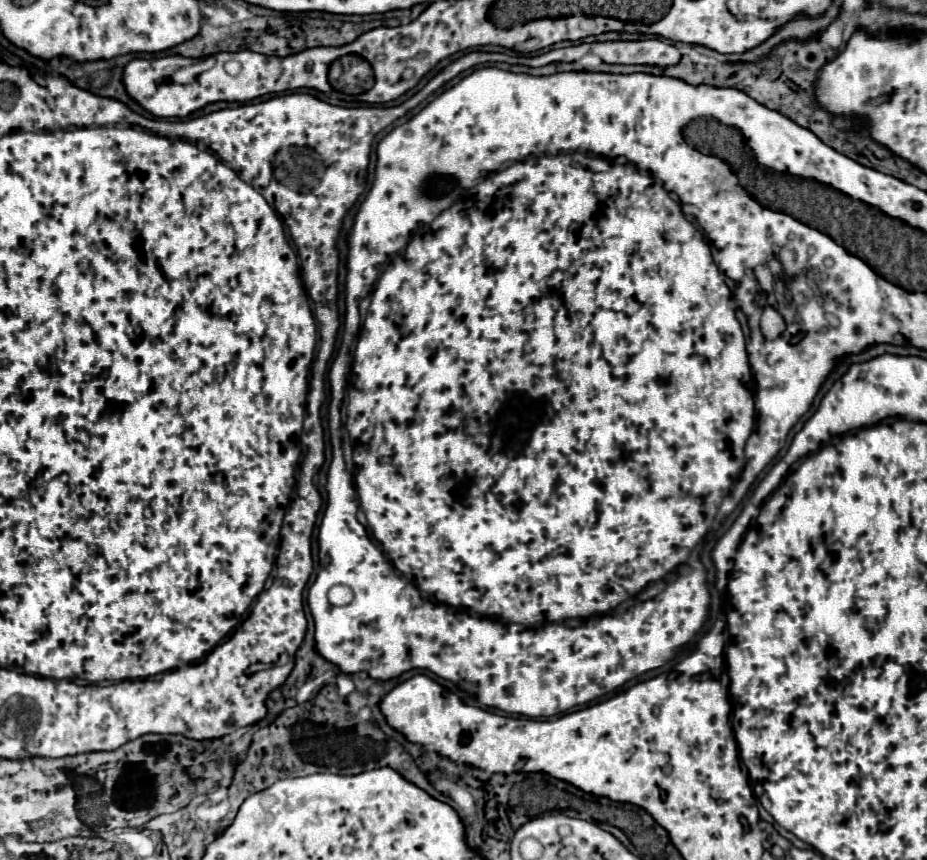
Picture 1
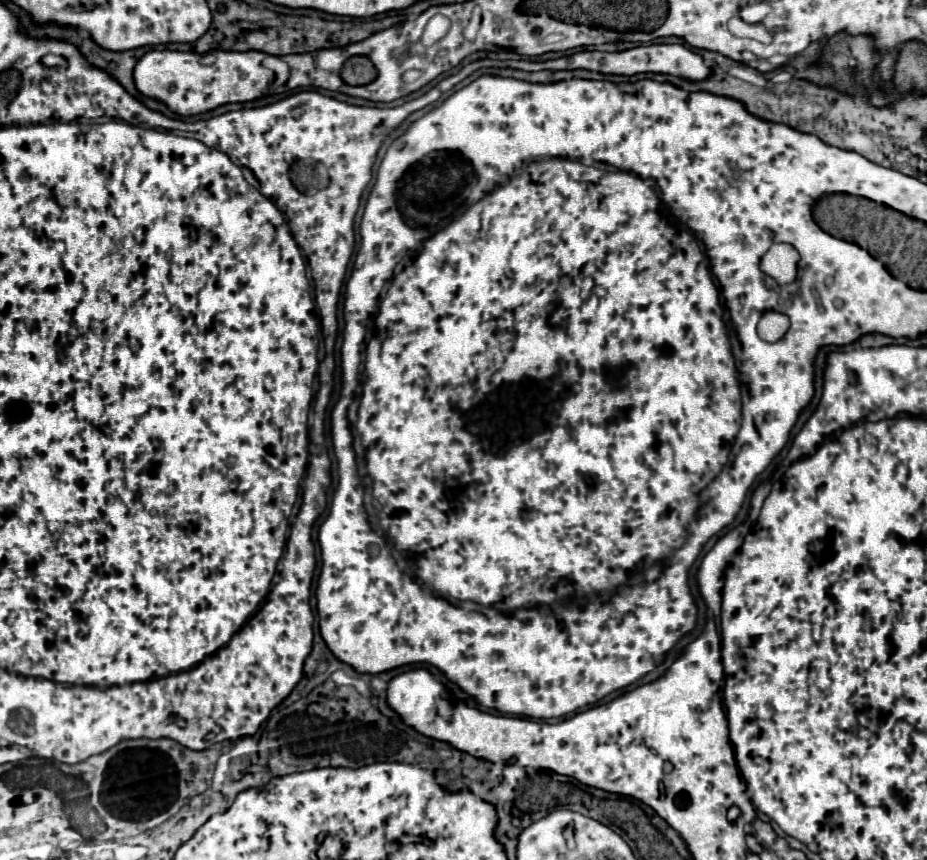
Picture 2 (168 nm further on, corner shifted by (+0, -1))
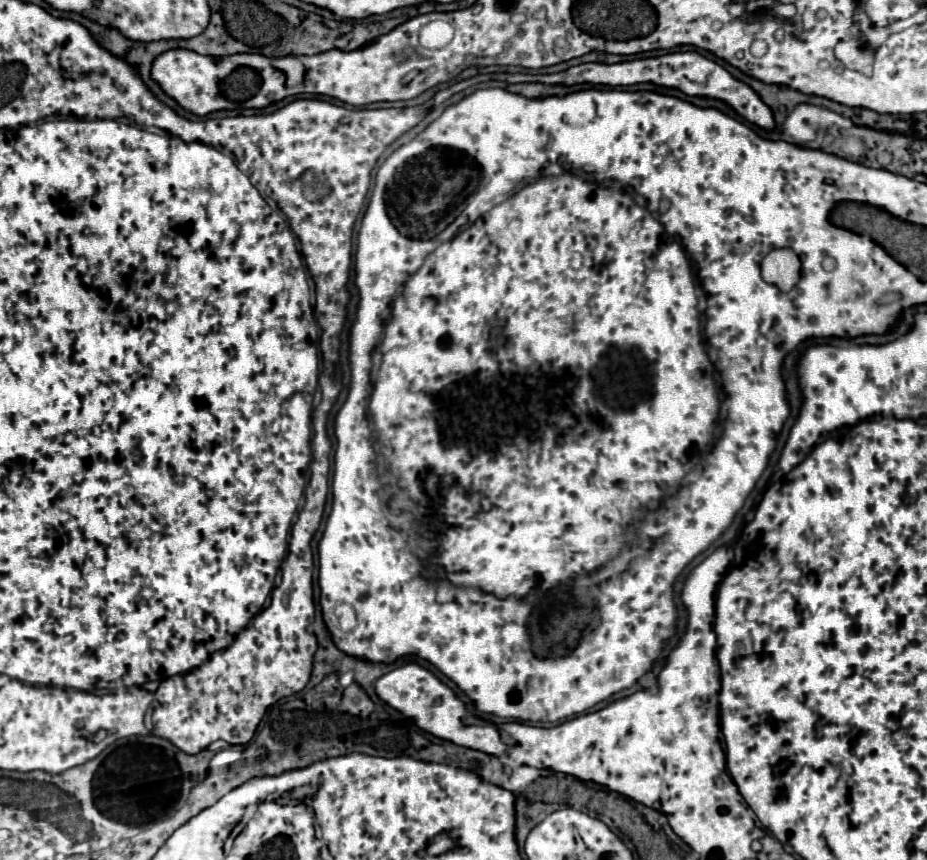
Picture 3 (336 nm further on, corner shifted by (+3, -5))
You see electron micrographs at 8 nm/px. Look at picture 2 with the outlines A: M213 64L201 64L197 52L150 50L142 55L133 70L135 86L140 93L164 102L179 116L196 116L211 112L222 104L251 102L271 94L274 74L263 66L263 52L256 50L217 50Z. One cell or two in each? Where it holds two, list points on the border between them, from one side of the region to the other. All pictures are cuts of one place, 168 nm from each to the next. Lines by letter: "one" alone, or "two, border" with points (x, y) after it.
A: one

